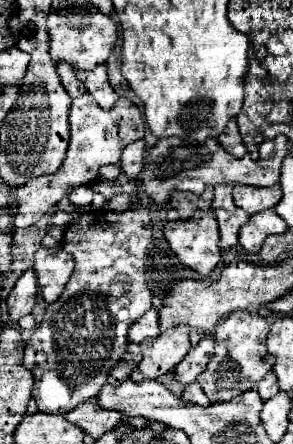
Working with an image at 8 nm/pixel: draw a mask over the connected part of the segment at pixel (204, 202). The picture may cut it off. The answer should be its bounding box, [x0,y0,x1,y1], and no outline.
[170,187,212,219]

